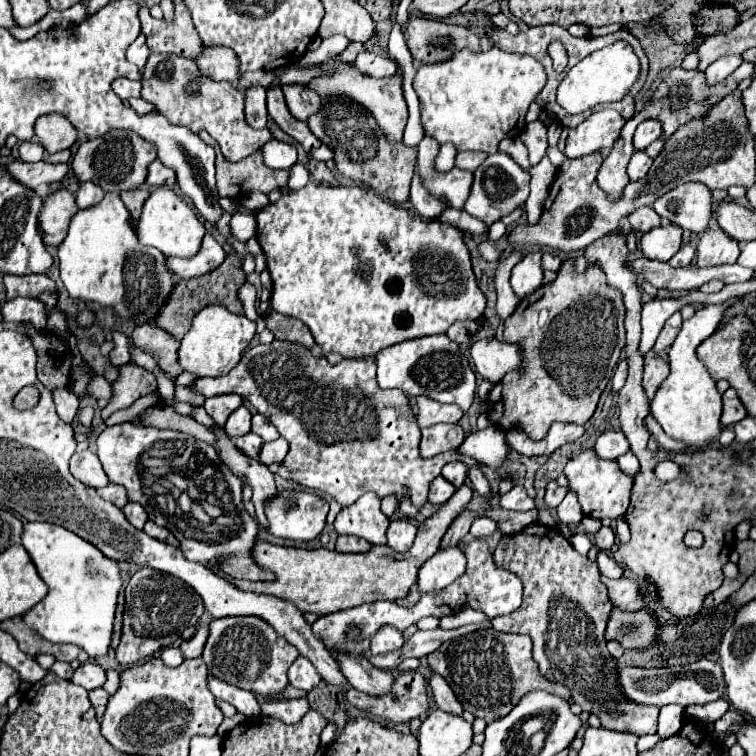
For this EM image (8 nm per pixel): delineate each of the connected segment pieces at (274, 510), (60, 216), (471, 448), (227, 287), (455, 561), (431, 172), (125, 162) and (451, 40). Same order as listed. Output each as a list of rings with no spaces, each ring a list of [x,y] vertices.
[[[283,490],[271,498],[267,498],[265,502],[265,516],[269,526],[265,528],[267,534],[277,536],[277,538],[289,538],[289,540],[313,540],[315,536],[321,534],[321,530],[325,528],[325,518],[329,512],[329,504],[305,490]]]
[[[57,190],[45,198],[45,204],[39,212],[39,226],[47,246],[59,246],[63,242],[69,222],[77,210],[75,196],[67,190]]]
[[[485,428],[469,434],[457,448],[457,452],[479,460],[479,464],[487,468],[499,468],[505,460],[509,460],[511,446],[507,444],[505,432],[501,432],[499,428]]]
[[[235,254],[227,256],[225,262],[215,272],[191,280],[181,280],[181,296],[171,296],[171,300],[167,300],[167,308],[163,308],[163,316],[159,316],[157,326],[161,326],[163,330],[171,332],[175,338],[181,340],[189,332],[195,314],[207,304],[221,304],[229,308],[229,312],[233,314],[243,314],[243,304],[239,300],[239,288],[243,284],[245,284],[245,272],[241,268],[241,260]]]
[[[459,548],[439,550],[435,556],[431,556],[421,566],[417,588],[423,594],[443,592],[459,576],[465,574],[465,568],[467,568],[467,560],[465,560],[465,554]]]
[[[423,138],[417,146],[417,152],[419,152],[417,170],[423,180],[423,186],[431,192],[431,196],[445,202],[447,206],[461,208],[471,188],[473,174],[459,168],[453,168],[449,172],[439,172],[435,168],[435,156],[437,156],[435,140]]]
[[[111,132],[107,136],[87,140],[73,156],[71,168],[79,182],[95,182],[105,192],[121,192],[139,188],[145,182],[147,166],[157,158],[155,146],[133,132]]]
[[[409,18],[405,38],[411,56],[421,64],[437,64],[453,58],[461,50],[481,52],[479,38],[465,26],[445,24],[429,18]]]

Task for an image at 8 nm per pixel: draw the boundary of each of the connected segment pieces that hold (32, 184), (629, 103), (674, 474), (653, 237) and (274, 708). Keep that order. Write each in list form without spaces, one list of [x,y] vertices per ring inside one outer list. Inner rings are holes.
[[[17,160],[17,162],[7,164],[7,168],[15,178],[19,178],[19,182],[29,184],[29,188],[37,188],[43,182],[59,182],[65,178],[69,170],[67,164],[51,164],[45,160],[39,160],[33,164]]]
[[[631,88],[631,92],[623,98],[623,100],[619,100],[619,102],[615,102],[615,104],[607,104],[609,108],[613,108],[613,110],[617,110],[625,120],[629,120],[633,114],[635,114],[635,96],[637,96],[639,92],[635,90],[635,88]]]
[[[665,460],[655,468],[655,476],[661,481],[669,481],[677,478],[680,474],[680,467],[676,463]]]
[[[673,224],[659,226],[643,234],[641,238],[641,250],[647,258],[669,262],[681,248],[681,230]]]
[[[297,698],[297,700],[279,700],[279,702],[261,702],[261,712],[265,716],[277,718],[285,724],[297,724],[307,712],[311,710],[307,698]]]

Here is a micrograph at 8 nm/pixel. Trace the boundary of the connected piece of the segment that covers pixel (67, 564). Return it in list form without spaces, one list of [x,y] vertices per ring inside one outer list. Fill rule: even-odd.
[[[27,522],[23,528],[23,546],[29,552],[33,564],[37,566],[41,580],[49,588],[47,596],[21,616],[25,626],[39,632],[49,642],[75,644],[75,646],[83,648],[89,654],[89,658],[105,656],[111,648],[115,608],[117,608],[117,598],[119,598],[119,590],[123,584],[119,564],[115,560],[107,558],[103,552],[99,552],[99,548],[95,548],[87,540],[73,534],[71,530],[65,530],[65,528],[49,524],[49,522]]]

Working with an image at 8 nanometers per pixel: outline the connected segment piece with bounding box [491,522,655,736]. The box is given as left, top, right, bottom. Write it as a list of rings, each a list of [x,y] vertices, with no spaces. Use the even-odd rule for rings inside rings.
[[[539,522],[529,524],[513,536],[503,535],[493,558],[499,568],[513,572],[523,582],[523,604],[513,614],[495,616],[491,626],[499,632],[531,636],[533,658],[539,664],[541,674],[569,690],[573,690],[573,664],[585,668],[585,694],[575,694],[575,704],[583,712],[595,714],[607,730],[641,736],[643,718],[649,718],[643,708],[655,706],[629,700],[619,686],[617,660],[605,648],[611,602],[607,598],[607,586],[599,578],[597,564],[587,556],[581,556],[557,528]],[[508,546],[510,548],[506,550]]]

